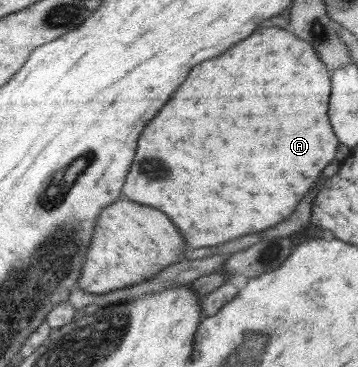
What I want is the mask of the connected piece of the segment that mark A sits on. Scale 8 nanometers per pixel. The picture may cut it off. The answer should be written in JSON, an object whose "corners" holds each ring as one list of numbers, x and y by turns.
{"corners":[[278,26,256,28,248,36,248,39,244,39,242,43,236,43,234,47,230,47,220,57,198,63,190,71,190,75,182,83,182,87,178,87,178,91,170,97,170,101,146,125,146,129,140,135,136,159,132,163,132,169,128,173,128,179,126,179,122,193,132,201,140,201,142,205,150,205,150,207,156,207,162,213,166,213,172,219,172,223,180,229,179,234,186,240,187,247,192,249,220,245,236,239,236,237,260,233,264,229,278,225,280,221,284,221,292,215,298,201,310,191,310,187,314,183,317,183,317,180,322,176,320,171,335,160,334,155,338,149,338,139,336,139,336,135,330,127,330,121,328,121,330,85,331,74,328,75,326,65,318,59,316,51,312,49,310,43,298,39,289,28,282,29]]}

